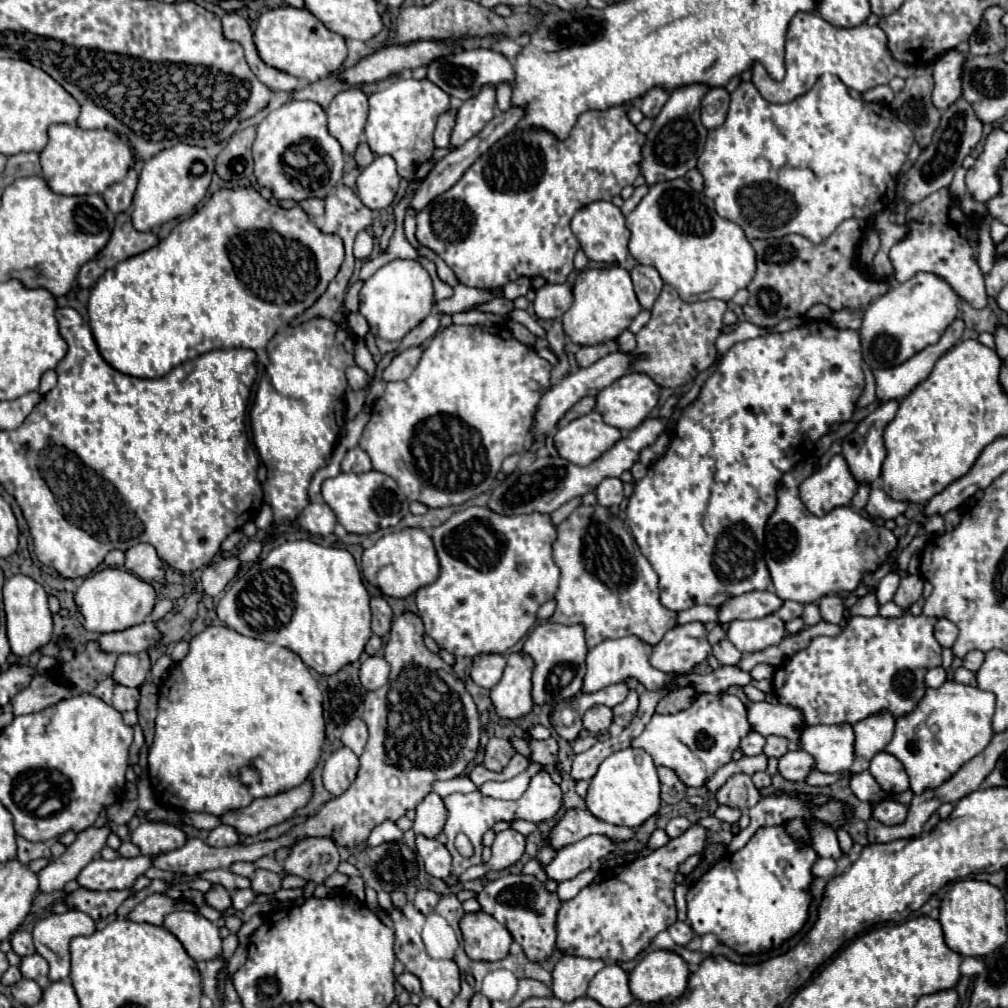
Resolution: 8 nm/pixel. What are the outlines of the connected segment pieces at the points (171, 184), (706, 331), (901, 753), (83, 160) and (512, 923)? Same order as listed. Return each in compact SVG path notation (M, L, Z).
M177 144L175 148L159 152L159 156L147 160L139 174L137 190L131 204L133 206L131 222L135 230L151 232L173 218L189 214L205 198L211 178L213 178L213 158L207 154L207 150L199 146Z
M663 286L659 298L651 308L651 320L639 330L637 354L645 354L633 364L635 372L651 376L659 386L679 388L697 378L697 370L703 372L715 362L715 340L723 328L723 314L727 304L723 300L705 300L705 302L683 302L675 288Z
M945 682L939 688L927 688L915 710L897 718L895 736L885 752L903 762L909 774L913 794L937 788L947 782L965 762L977 756L993 738L991 718L995 714L995 694L981 688Z
M53 124L47 130L49 142L39 152L41 178L55 194L81 196L81 194L103 194L115 180L123 180L127 168L133 164L133 152L115 132L109 130L81 130L71 124Z
M509 874L499 880L489 882L481 894L477 894L481 908L491 914L497 922L501 922L513 936L513 940L523 948L523 954L531 962L547 960L555 950L555 936L557 936L557 912L561 908L559 896L549 892L543 882L535 876L525 874Z

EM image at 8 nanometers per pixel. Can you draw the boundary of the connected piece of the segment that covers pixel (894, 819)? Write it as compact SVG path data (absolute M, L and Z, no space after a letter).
M883 800L883 802L873 806L873 818L887 824L887 826L901 824L907 818L907 806L901 804L901 802Z

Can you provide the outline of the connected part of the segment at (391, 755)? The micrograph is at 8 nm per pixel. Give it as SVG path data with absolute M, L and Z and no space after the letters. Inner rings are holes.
M405 612L401 616L395 616L391 622L391 632L389 640L385 644L385 660L391 666L389 682L375 690L367 692L365 702L363 702L363 720L369 728L369 740L365 744L363 754L359 756L359 772L355 782L337 798L331 798L317 816L305 820L303 824L295 826L287 836L281 836L279 840L267 840L267 842L257 842L251 846L245 844L235 844L231 848L211 848L199 838L187 840L183 848L171 850L171 852L161 852L153 856L153 866L161 870L171 870L187 876L195 876L207 870L217 870L217 868L229 868L233 862L253 862L259 860L261 856L273 854L281 846L291 846L295 840L303 840L307 836L331 836L339 846L359 846L363 844L371 830L381 824L383 820L397 820L405 816L405 810L417 808L417 804L431 792L431 784L435 780L451 780L467 770L467 764L475 758L475 752L479 748L479 712L477 706L467 692L465 684L455 676L453 668L445 664L439 654L433 654L427 650L425 642L425 630L423 622L417 614Z

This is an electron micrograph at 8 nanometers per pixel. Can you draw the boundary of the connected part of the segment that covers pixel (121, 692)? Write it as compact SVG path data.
M121 684L115 686L113 706L115 706L119 712L135 710L137 704L139 704L139 688L127 688L127 686L121 686Z

